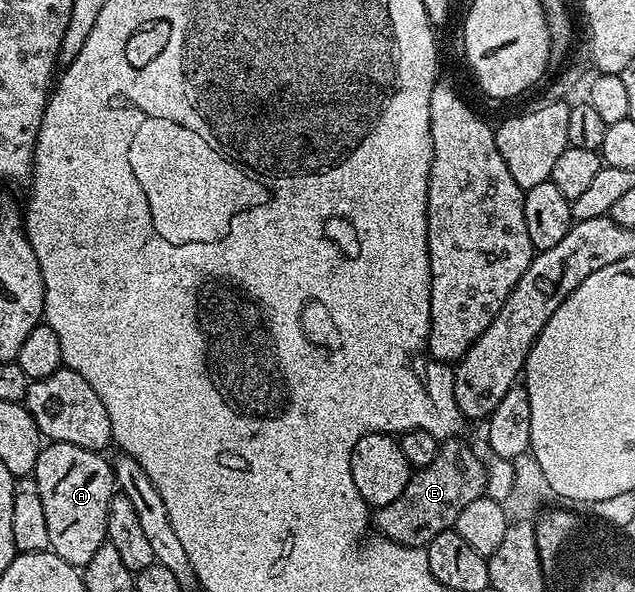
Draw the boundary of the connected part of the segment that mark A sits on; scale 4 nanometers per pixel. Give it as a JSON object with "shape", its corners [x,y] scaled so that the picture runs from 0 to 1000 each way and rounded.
{"shape":[[[79,747],[68,755],[63,774],[57,774],[57,787],[50,799],[50,809],[57,814],[57,821],[63,821],[63,848],[69,848],[69,875],[76,880],[77,931],[88,934],[94,943],[101,943],[101,949],[107,949],[112,956],[124,963],[135,958],[135,953],[145,943],[145,936],[151,936],[151,929],[157,929],[161,919],[169,917],[170,855],[173,853],[173,843],[183,834],[183,819],[175,779],[172,775],[165,777],[164,772],[165,769],[146,764],[145,760],[132,760],[126,753],[113,753],[107,747]]]}

